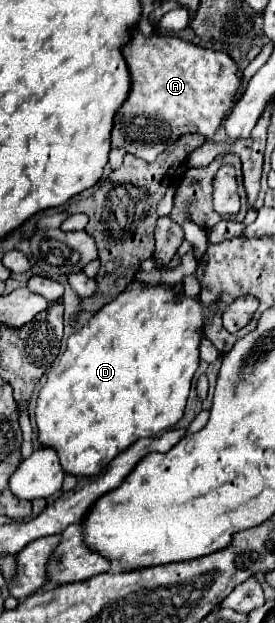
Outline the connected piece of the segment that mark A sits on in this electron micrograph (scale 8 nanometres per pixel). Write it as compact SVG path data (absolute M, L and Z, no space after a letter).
M135 30L133 34L135 36L131 38L131 42L127 46L123 46L123 56L131 70L133 84L131 84L127 102L121 106L121 110L115 116L115 124L113 124L113 132L111 132L111 146L125 148L129 154L143 158L145 162L153 162L157 158L157 154L161 154L181 134L199 132L205 138L213 138L213 134L217 132L221 122L233 110L237 90L241 88L243 74L239 72L237 62L227 52L207 50L207 48L201 48L187 40L181 40L177 36L151 34L145 38L139 30Z

